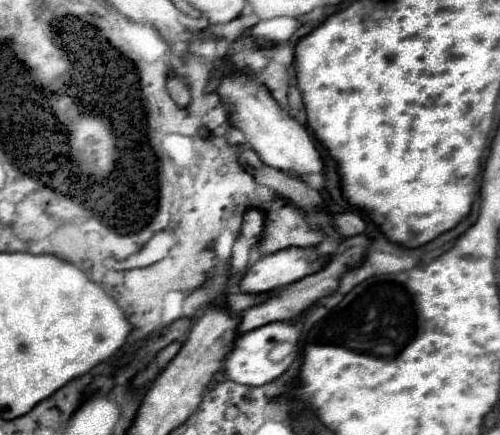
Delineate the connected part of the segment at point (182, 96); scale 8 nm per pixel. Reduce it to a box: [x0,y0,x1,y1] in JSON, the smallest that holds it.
[168,74,190,106]

